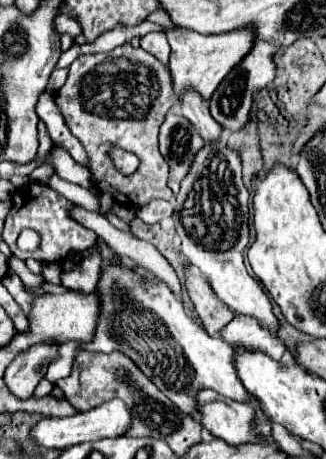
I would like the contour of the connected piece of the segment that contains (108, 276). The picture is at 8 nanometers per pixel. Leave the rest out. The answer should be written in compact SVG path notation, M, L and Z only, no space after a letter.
M122 261L104 265L100 281L96 285L102 303L102 315L98 321L96 337L90 343L70 341L58 347L58 359L50 363L44 379L56 383L62 377L70 375L76 347L88 351L122 351L130 355L134 363L150 377L150 381L164 391L164 395L180 407L182 413L194 415L198 411L198 391L212 389L222 397L232 401L246 403L250 393L242 387L234 371L234 347L226 341L210 337L182 307L180 299L166 287L166 283L152 281L142 283L142 275L134 267L124 265Z

